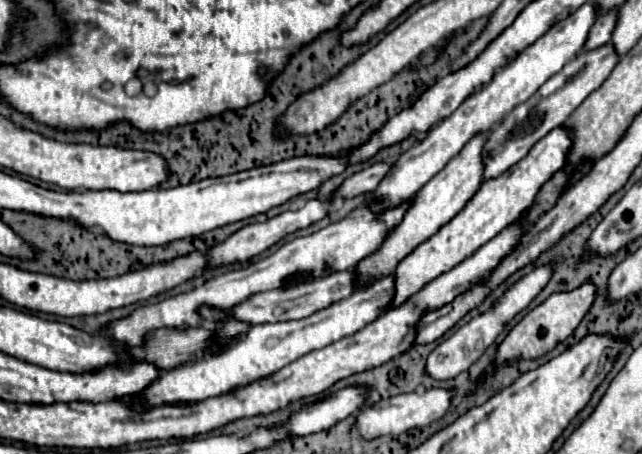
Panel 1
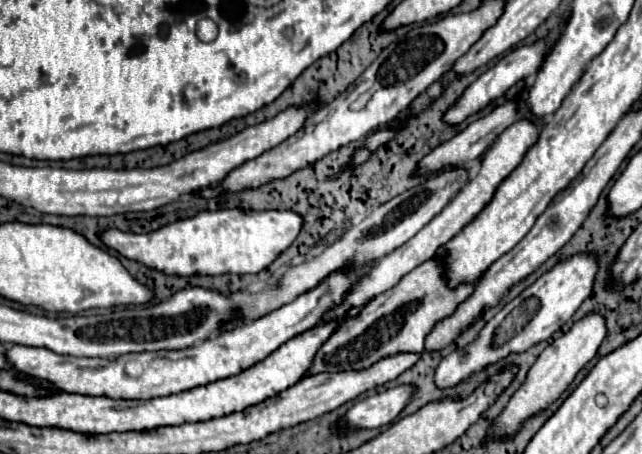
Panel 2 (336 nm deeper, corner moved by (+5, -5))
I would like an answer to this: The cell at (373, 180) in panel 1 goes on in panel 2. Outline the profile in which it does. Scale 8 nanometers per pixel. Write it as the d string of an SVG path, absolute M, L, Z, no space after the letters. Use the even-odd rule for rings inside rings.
M217 209L201 211L193 217L163 225L157 231L137 235L109 229L101 235L103 243L123 257L137 261L165 275L223 275L223 273L259 273L283 253L301 231L303 219L293 211L243 211Z

